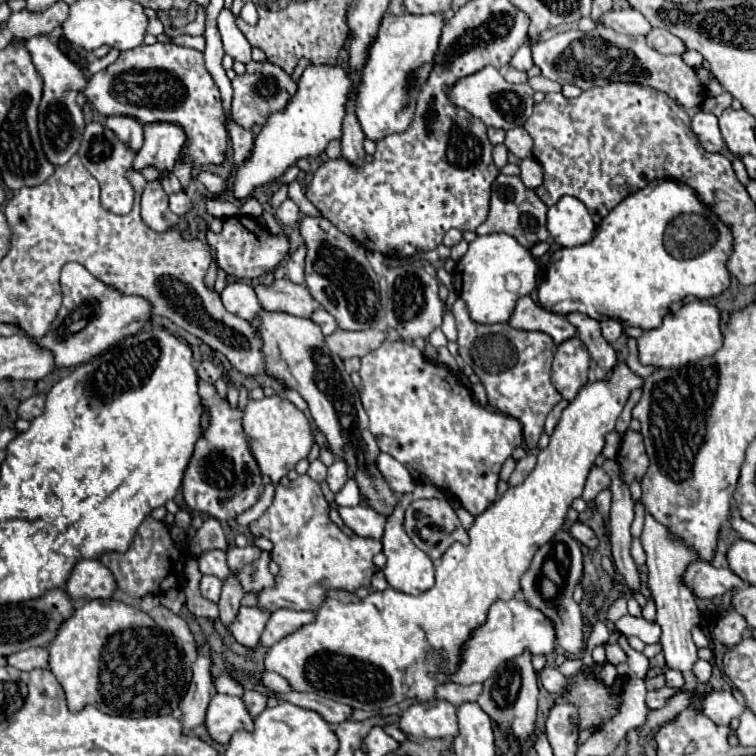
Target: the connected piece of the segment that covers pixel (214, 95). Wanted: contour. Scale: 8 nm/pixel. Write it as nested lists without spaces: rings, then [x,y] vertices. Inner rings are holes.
[[[155,43],[119,53],[115,63],[89,79],[83,93],[105,117],[125,115],[137,119],[141,125],[155,121],[179,125],[187,137],[179,159],[189,161],[197,169],[203,165],[221,165],[227,159],[229,133],[225,129],[219,89],[205,69],[203,53],[197,49]]]

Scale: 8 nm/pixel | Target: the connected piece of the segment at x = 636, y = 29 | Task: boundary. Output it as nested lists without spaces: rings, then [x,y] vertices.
[[[621,9],[621,11],[609,11],[601,17],[603,25],[611,25],[619,33],[627,35],[647,35],[653,27],[649,21],[637,11],[637,9]]]

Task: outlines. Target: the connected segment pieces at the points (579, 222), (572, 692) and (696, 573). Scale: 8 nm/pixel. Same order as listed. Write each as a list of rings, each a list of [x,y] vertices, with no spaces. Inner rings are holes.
[[[561,197],[547,213],[547,229],[561,247],[585,245],[595,235],[595,223],[585,205],[575,197]]]
[[[579,673],[565,695],[557,699],[557,703],[569,701],[577,705],[579,709],[579,729],[595,727],[599,729],[605,721],[609,721],[621,703],[621,687],[623,679],[617,677],[613,687],[605,687],[603,683],[595,679],[587,679],[583,673]]]
[[[695,561],[695,565],[687,569],[687,585],[697,597],[721,597],[723,593],[727,593],[727,583],[729,591],[735,591],[745,585],[731,569],[715,569],[705,561]]]

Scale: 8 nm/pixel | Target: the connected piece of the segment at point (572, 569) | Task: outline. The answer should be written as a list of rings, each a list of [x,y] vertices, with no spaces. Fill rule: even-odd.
[[[559,531],[547,545],[539,547],[531,567],[521,577],[521,589],[523,589],[525,601],[529,605],[535,605],[547,617],[551,617],[557,631],[557,645],[571,655],[579,655],[585,651],[583,617],[581,617],[579,605],[573,599],[573,587],[579,583],[581,573],[583,573],[583,553],[581,553],[579,541],[575,541],[571,533]]]

